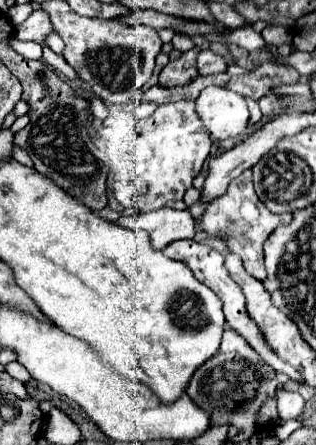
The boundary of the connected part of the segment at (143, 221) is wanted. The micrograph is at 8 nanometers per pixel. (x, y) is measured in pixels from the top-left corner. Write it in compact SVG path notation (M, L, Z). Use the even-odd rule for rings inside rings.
M163 207L147 213L141 211L133 217L119 217L115 223L125 229L147 231L151 247L157 247L157 249L163 249L167 247L167 243L173 243L179 239L193 239L193 235L197 233L197 223L187 209L175 211L175 209Z

